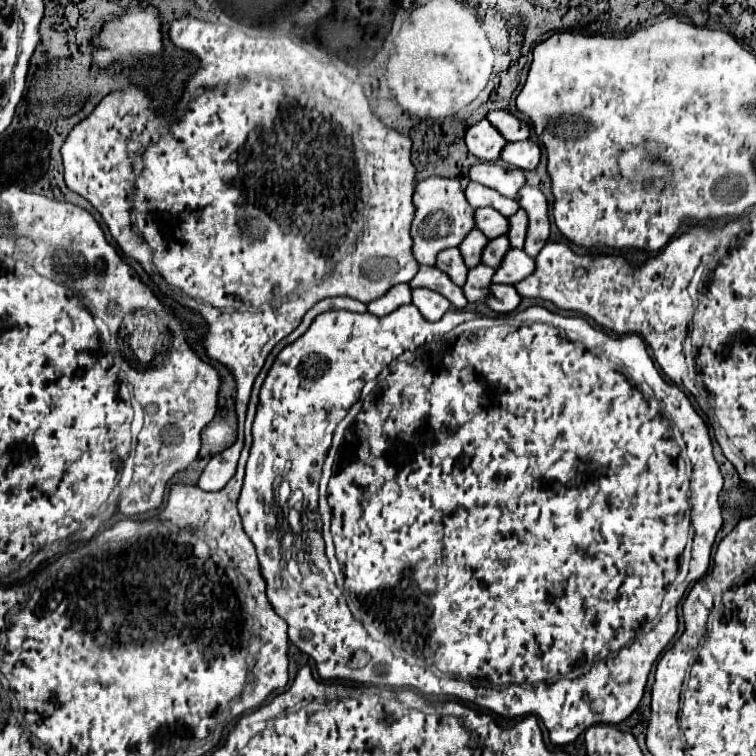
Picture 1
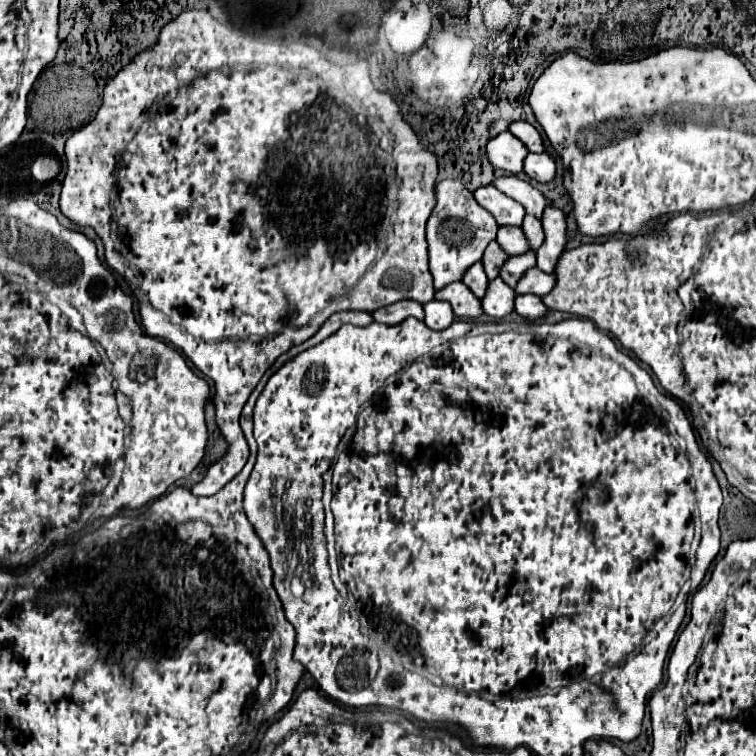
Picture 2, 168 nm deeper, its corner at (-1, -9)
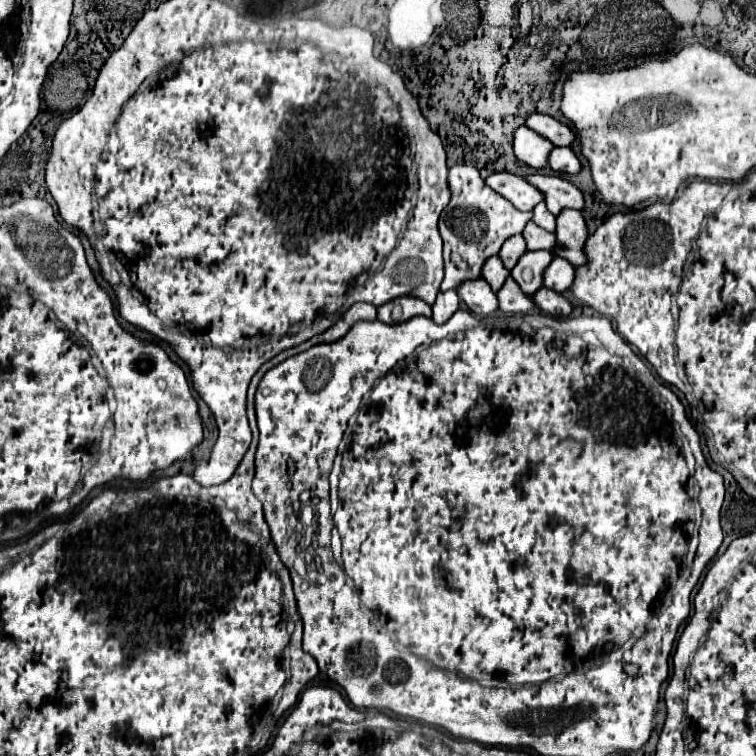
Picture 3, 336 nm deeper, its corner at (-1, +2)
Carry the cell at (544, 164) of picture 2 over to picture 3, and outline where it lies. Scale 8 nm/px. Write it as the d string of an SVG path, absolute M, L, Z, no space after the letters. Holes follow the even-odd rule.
M553 148L551 156L549 156L549 168L553 172L561 172L561 174L579 174L581 160L571 148Z

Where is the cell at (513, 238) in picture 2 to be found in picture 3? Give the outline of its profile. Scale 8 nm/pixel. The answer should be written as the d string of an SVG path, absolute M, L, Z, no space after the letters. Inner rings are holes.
M529 222L523 230L523 236L527 240L529 250L549 250L555 252L555 234L539 228L535 222Z

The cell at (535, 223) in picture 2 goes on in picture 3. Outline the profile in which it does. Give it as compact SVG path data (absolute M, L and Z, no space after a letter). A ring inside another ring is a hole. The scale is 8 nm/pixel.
M537 204L533 210L533 222L541 228L545 228L547 232L555 232L555 216L551 212L547 212L545 204Z

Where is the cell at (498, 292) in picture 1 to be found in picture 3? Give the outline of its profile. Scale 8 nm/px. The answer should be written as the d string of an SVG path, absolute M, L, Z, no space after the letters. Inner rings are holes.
M549 288L537 290L533 294L533 300L543 312L547 312L551 316L569 316L573 312L573 304L563 294L549 290Z

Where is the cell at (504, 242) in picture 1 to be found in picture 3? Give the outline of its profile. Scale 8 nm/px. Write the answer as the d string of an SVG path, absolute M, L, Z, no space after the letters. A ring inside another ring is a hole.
M547 250L527 252L519 260L519 264L511 270L511 276L521 286L521 290L531 296L543 286L543 272L547 264L551 264L551 260L553 260L553 254Z

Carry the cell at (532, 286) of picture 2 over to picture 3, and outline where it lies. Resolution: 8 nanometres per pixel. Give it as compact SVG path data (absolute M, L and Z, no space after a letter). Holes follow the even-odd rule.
M555 258L543 274L545 286L557 292L569 290L573 280L575 280L575 266L569 260L561 260L561 258Z

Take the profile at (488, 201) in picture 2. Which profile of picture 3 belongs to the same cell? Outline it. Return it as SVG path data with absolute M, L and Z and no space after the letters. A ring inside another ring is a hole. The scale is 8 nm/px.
M495 172L485 180L495 192L499 192L503 198L507 198L517 210L529 212L543 200L543 192L539 192L535 186L527 184L521 176L509 174L509 172Z

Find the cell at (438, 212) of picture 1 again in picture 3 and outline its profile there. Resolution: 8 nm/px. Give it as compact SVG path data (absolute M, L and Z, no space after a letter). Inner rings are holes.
M455 164L449 170L451 202L441 212L439 232L443 238L443 258L445 258L445 278L441 290L457 290L459 284L467 280L481 278L481 268L489 256L495 256L509 236L521 234L531 212L519 212L509 200L491 190L481 178L479 170L471 164Z

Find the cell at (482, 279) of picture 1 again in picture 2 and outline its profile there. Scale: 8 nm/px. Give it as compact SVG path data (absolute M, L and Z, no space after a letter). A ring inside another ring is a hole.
M497 277L497 279L489 281L485 297L481 299L481 307L487 315L501 319L501 317L507 317L509 313L513 313L513 299L515 299L513 289L507 287L507 283L503 283L501 277Z

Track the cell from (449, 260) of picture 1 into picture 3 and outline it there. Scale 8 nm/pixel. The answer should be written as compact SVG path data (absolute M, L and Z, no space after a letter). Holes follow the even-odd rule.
M499 256L489 258L489 260L485 262L485 266L483 266L483 278L491 284L491 288L493 288L495 292L499 292L499 288L505 284L505 280L507 280L509 274L511 274L511 272L503 266L503 262L499 260Z

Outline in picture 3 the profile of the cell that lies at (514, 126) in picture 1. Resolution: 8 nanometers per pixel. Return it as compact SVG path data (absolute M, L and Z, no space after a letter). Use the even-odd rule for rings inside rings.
M531 114L531 116L527 118L527 126L529 126L531 130L543 134L545 138L549 138L555 146L571 146L573 140L575 140L575 132L573 132L567 124L555 120L553 116Z

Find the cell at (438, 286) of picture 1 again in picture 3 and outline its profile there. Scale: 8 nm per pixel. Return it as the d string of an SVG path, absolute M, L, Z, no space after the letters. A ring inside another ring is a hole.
M483 278L473 280L471 284L463 284L461 288L457 288L457 294L467 304L467 308L477 316L487 316L497 310L497 296Z

